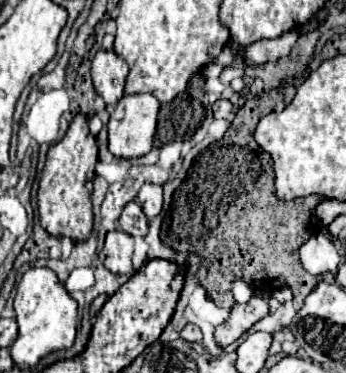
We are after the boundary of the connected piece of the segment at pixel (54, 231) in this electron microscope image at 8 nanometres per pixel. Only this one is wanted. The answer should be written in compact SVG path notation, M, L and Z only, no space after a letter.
M78 113L62 141L50 145L48 159L42 169L40 189L38 189L38 213L40 225L50 235L68 235L74 241L82 241L92 231L92 183L96 177L96 163L98 163L98 143L96 137L88 129L86 115Z

